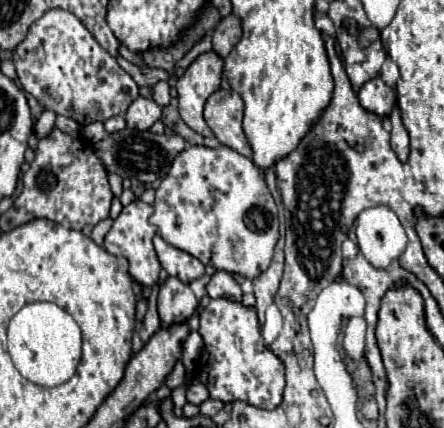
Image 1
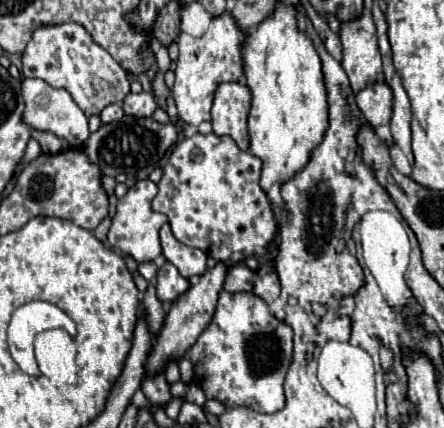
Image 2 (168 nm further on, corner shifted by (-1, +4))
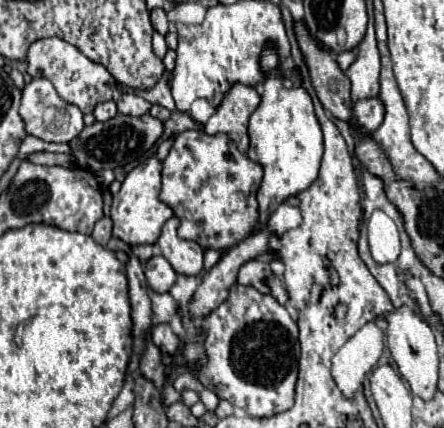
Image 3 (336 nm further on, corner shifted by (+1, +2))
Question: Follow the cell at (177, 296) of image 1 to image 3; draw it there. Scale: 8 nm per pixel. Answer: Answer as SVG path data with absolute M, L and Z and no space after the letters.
M151 257L145 263L145 277L149 287L157 293L167 293L177 281L177 273L165 257Z

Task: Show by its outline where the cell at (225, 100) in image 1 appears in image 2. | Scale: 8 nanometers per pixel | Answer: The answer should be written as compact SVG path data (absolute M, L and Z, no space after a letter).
M221 83L215 91L211 123L215 135L229 135L239 149L249 149L247 115L251 107L251 91L245 83Z

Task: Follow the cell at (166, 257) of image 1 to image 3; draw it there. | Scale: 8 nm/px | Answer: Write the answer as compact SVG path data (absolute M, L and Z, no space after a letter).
M171 217L161 231L157 241L163 257L179 275L199 275L203 271L203 249L195 241L177 237L177 217Z

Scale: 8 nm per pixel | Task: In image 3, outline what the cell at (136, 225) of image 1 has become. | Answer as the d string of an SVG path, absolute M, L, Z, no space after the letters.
M153 157L143 165L135 167L123 181L117 195L113 195L111 219L113 219L113 237L121 239L127 245L153 245L157 243L161 229L167 219L173 217L173 211L159 201L161 191L161 163Z

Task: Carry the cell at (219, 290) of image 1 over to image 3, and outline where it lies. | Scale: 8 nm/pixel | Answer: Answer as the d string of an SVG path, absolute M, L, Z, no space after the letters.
M251 259L251 261L247 261L247 263L239 269L237 283L239 283L239 285L251 285L251 287L255 287L259 293L269 293L269 287L263 283L263 279L269 277L269 275L271 275L271 269L269 269L269 263L267 263L267 261Z

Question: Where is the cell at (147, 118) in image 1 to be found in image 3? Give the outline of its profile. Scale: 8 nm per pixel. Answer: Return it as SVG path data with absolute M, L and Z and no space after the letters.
M121 95L117 101L117 109L121 115L145 115L151 109L151 103L139 95Z

